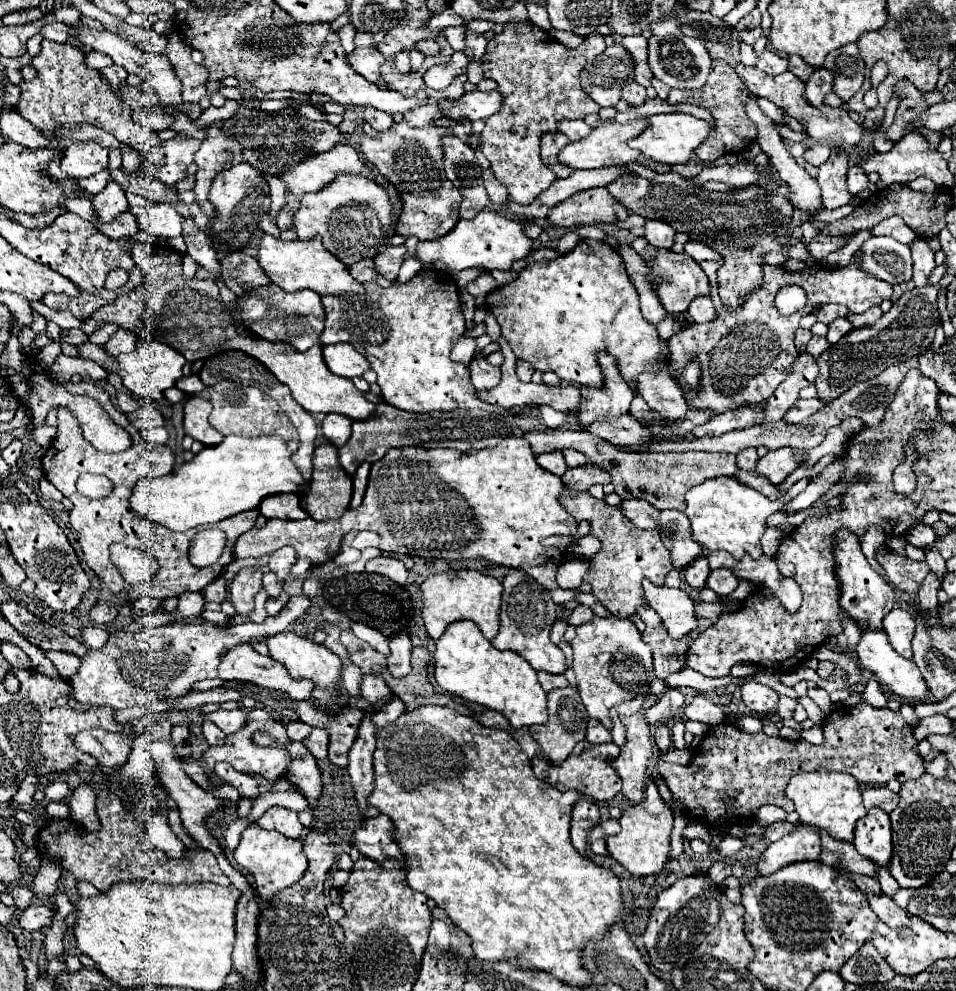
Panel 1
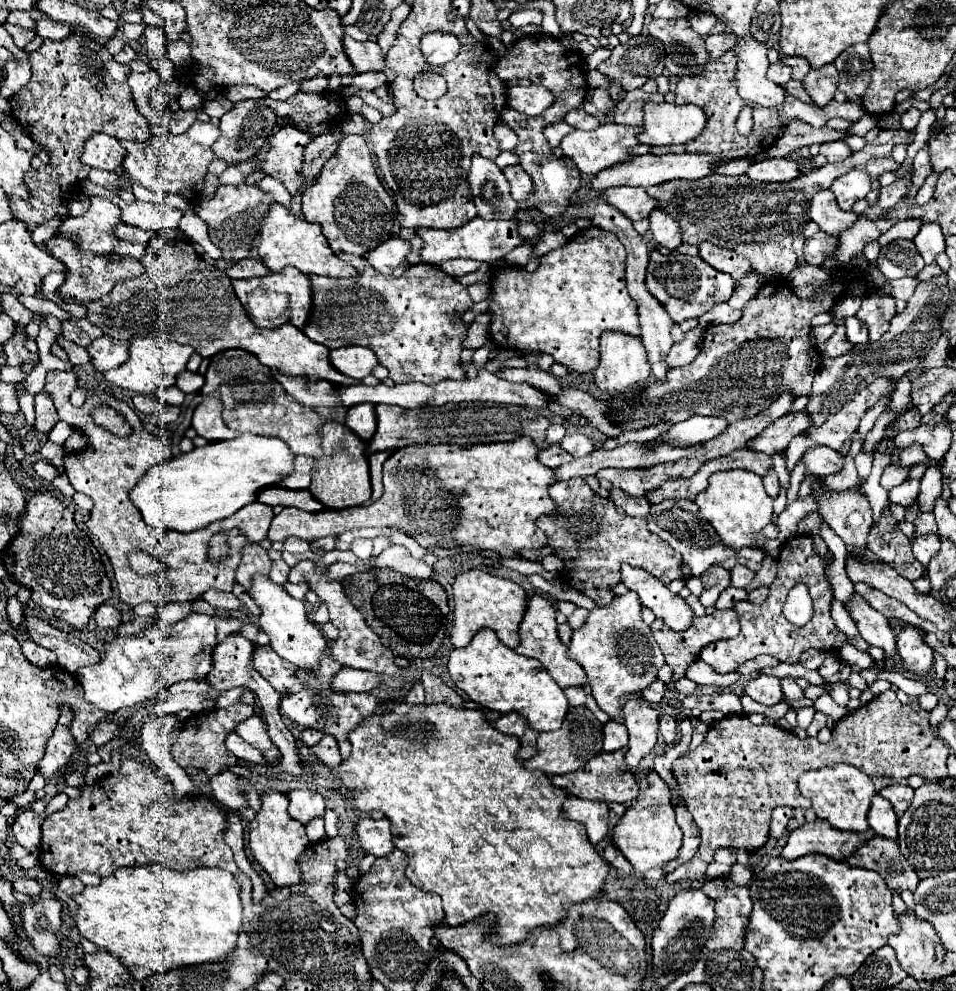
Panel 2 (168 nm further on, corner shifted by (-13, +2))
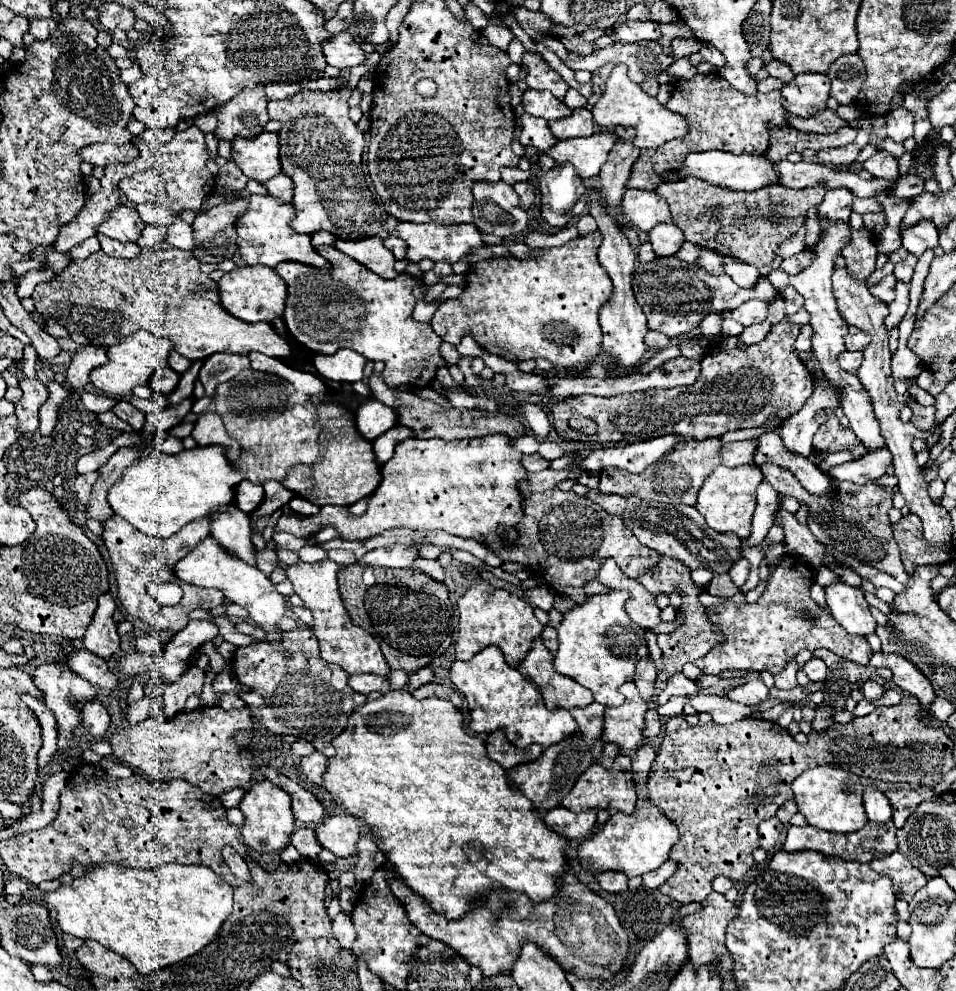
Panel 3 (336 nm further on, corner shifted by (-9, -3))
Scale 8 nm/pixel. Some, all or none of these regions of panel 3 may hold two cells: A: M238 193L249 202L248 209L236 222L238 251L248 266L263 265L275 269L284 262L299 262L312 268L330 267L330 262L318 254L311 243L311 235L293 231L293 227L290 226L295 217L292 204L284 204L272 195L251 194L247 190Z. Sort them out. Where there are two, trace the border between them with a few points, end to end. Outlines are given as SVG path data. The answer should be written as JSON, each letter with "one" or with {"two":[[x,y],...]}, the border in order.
{"A":"one"}

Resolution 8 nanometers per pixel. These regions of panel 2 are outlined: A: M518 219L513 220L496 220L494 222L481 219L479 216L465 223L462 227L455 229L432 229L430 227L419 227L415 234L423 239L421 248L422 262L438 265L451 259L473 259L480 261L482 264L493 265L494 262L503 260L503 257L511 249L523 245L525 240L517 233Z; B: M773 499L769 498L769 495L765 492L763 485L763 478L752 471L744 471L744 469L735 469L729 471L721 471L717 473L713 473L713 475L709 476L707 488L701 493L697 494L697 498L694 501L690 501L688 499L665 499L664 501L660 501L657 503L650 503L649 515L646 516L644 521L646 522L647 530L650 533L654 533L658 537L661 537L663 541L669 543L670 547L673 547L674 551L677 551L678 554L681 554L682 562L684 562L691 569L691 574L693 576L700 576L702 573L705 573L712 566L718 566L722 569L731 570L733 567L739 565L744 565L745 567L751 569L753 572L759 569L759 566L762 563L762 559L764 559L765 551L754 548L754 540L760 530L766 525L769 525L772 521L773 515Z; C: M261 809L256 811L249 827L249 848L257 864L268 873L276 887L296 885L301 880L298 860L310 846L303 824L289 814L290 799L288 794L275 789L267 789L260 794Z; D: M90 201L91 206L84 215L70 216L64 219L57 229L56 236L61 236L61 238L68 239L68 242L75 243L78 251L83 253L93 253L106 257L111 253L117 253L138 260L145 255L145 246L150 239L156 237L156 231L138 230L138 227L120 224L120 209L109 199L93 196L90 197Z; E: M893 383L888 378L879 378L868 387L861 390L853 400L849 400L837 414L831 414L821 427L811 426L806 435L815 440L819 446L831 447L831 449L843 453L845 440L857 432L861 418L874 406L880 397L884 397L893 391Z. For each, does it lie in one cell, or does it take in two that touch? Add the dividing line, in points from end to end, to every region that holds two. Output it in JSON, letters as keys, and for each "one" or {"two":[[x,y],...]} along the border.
{"A":"one","B":{"two":[[694,501],[700,513],[727,545],[738,549],[744,546],[753,547]]},"C":"one","D":{"two":[[119,224],[112,229],[114,236],[120,240],[140,243],[144,246]]},"E":"one"}

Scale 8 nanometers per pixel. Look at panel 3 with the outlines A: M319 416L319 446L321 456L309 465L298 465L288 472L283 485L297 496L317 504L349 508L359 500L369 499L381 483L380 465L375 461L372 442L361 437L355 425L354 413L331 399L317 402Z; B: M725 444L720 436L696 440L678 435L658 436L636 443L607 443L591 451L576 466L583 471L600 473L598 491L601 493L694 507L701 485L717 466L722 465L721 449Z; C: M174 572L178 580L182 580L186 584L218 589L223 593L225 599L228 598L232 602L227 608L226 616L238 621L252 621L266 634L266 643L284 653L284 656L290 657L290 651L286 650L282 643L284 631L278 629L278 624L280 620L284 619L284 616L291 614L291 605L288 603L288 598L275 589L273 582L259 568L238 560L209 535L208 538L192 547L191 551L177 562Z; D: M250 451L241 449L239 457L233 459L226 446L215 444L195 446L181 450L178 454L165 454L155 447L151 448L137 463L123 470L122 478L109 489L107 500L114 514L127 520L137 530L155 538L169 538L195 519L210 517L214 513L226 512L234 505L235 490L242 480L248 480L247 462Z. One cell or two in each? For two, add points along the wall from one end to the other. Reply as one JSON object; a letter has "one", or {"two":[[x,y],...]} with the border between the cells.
{"A":"one","B":{"two":[[686,440],[640,473],[616,467],[606,467],[599,472]]},"C":{"two":[[232,603],[238,603],[243,606],[249,614],[249,619]]},"D":"one"}

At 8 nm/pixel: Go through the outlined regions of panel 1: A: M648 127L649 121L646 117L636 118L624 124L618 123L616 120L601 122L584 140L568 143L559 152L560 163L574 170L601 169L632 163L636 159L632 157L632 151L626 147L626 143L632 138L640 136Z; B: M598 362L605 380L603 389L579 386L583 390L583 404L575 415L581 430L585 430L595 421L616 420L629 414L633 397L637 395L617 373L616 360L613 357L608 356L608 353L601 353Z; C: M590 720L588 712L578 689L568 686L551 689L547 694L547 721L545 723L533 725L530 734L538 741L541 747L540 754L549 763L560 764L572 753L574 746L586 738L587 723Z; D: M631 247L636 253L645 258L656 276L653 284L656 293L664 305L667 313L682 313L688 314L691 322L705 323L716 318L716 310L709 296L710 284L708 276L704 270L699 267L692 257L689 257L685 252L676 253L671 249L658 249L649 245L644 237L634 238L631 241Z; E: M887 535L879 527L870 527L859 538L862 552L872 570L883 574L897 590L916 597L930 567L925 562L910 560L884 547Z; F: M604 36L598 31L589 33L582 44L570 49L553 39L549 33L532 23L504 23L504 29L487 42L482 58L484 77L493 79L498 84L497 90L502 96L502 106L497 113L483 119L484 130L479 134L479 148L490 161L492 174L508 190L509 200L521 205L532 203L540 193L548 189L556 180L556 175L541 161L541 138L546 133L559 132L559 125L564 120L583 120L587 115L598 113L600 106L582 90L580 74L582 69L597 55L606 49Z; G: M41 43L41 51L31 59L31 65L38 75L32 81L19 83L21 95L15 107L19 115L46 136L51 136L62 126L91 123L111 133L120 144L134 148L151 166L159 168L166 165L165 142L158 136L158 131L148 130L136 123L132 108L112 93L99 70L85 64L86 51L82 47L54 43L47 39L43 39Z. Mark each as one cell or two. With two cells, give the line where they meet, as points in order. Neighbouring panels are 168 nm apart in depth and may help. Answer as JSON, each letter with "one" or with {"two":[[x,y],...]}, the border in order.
{"A":"one","B":"one","C":"one","D":{"two":[[708,295],[698,293],[687,304],[685,311]]},"E":{"two":[[884,547],[876,555],[884,574]]},"F":"one","G":"one"}

